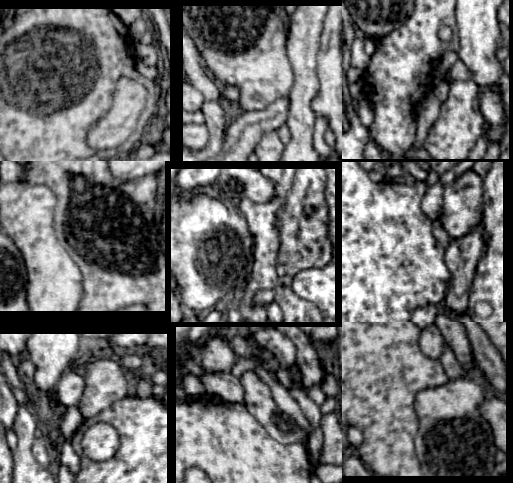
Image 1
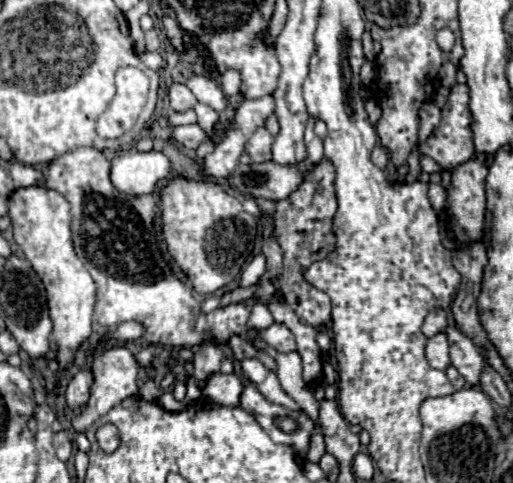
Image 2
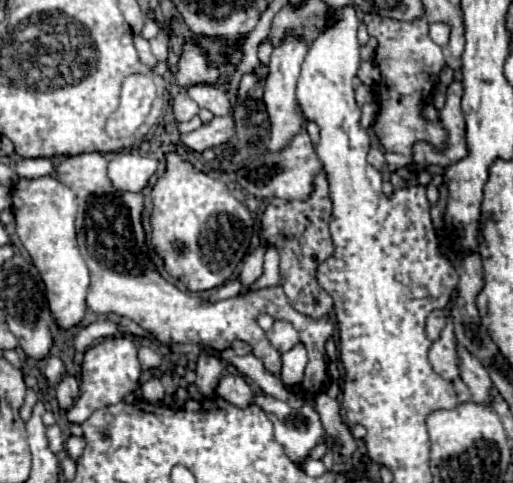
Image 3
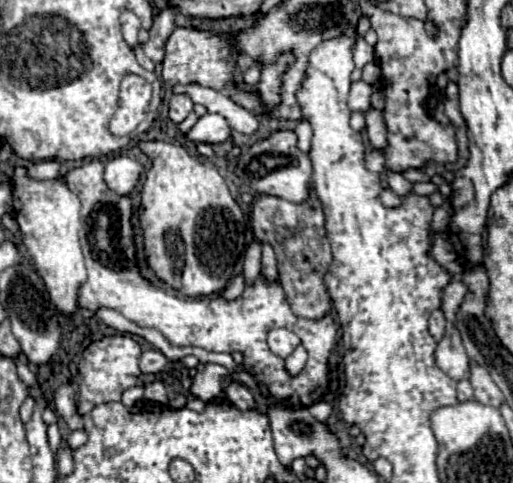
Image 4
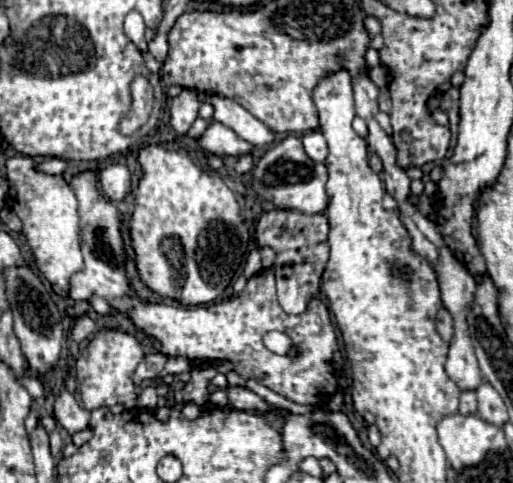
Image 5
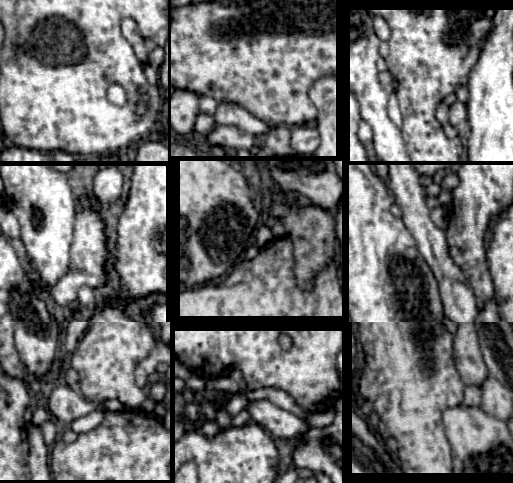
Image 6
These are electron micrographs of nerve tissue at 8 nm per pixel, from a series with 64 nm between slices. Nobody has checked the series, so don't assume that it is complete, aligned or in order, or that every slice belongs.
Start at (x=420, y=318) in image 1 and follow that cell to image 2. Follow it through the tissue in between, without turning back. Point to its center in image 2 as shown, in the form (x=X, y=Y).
(x=436, y=322)

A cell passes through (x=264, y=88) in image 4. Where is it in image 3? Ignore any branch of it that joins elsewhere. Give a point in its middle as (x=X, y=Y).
(x=279, y=94)

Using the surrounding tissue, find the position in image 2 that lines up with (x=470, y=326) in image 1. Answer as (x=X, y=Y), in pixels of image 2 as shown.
(x=472, y=335)

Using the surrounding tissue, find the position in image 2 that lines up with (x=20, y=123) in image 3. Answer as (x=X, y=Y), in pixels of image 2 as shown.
(x=17, y=123)

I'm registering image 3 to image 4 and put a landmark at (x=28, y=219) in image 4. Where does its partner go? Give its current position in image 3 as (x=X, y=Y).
(x=26, y=214)

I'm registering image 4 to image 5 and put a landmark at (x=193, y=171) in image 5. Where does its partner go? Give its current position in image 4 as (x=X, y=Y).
(x=190, y=159)

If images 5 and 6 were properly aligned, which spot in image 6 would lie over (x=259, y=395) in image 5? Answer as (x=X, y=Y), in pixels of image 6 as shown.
(x=267, y=404)

